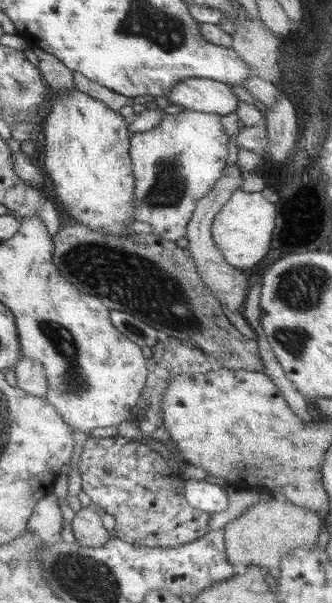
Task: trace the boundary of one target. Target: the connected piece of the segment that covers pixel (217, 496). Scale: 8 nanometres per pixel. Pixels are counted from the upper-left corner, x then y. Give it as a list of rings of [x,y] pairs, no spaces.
[[[203,480],[184,481],[184,496],[193,507],[211,514],[221,513],[228,508],[228,493],[218,484]]]

